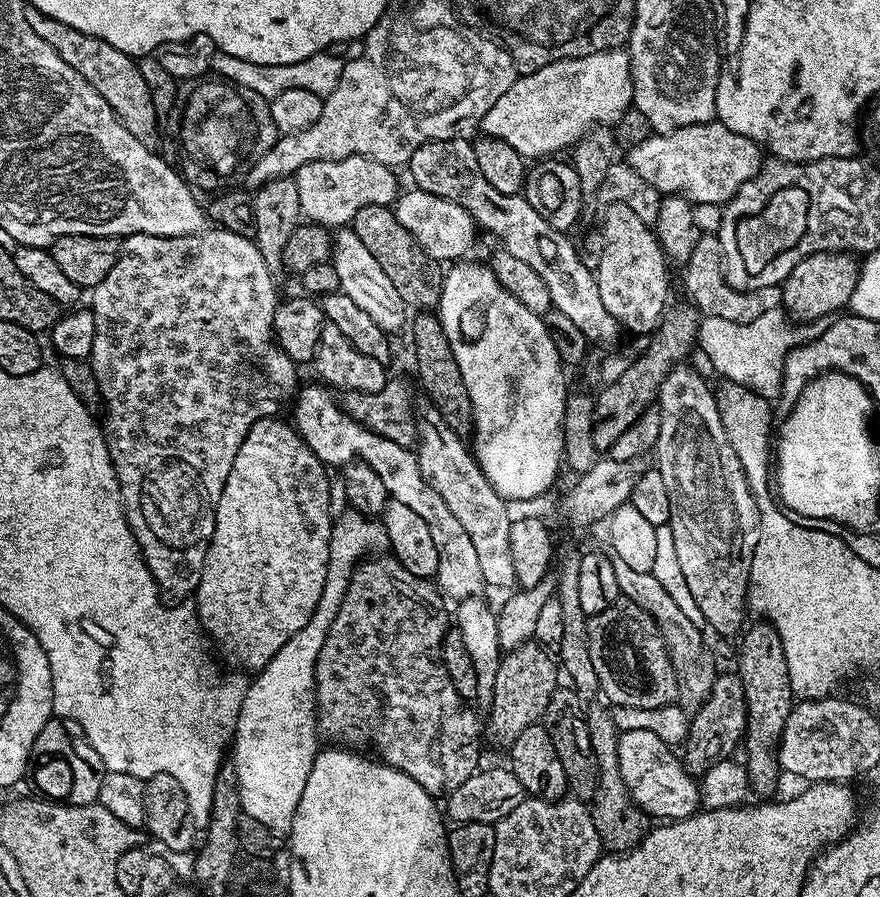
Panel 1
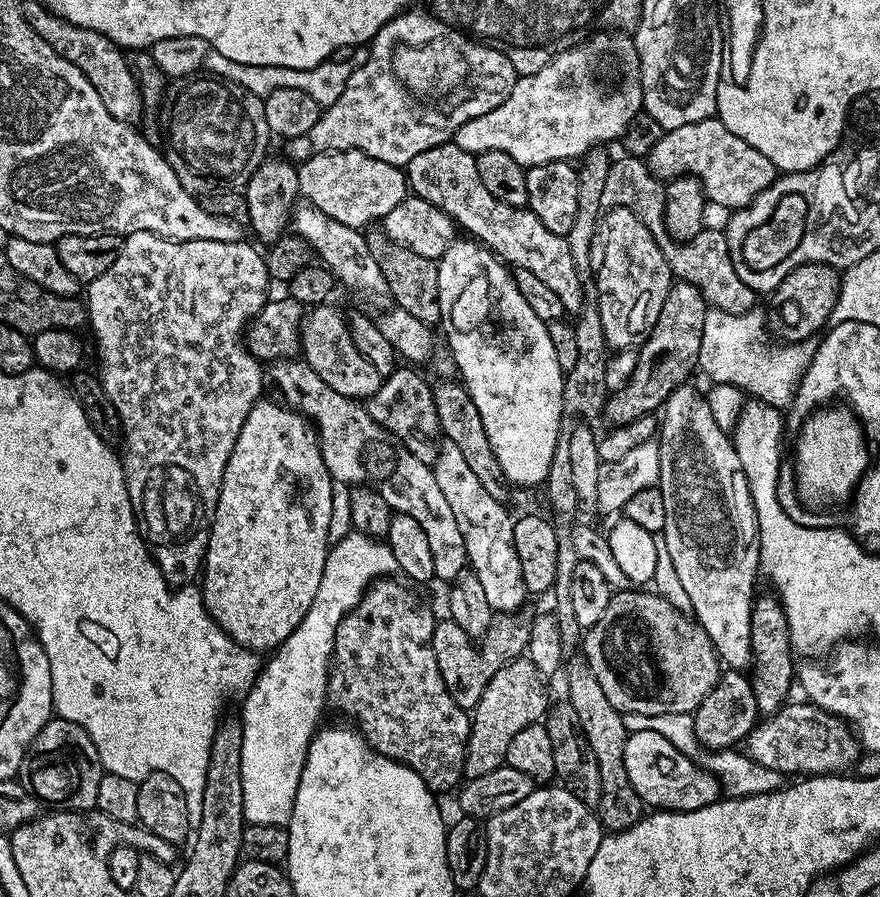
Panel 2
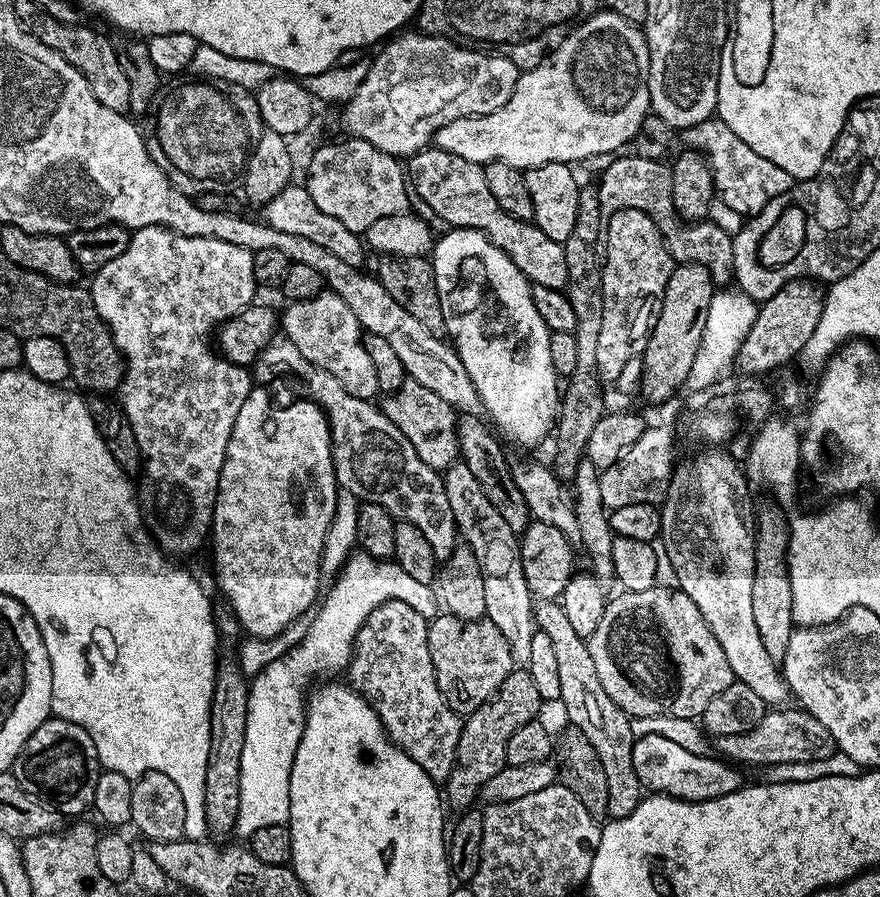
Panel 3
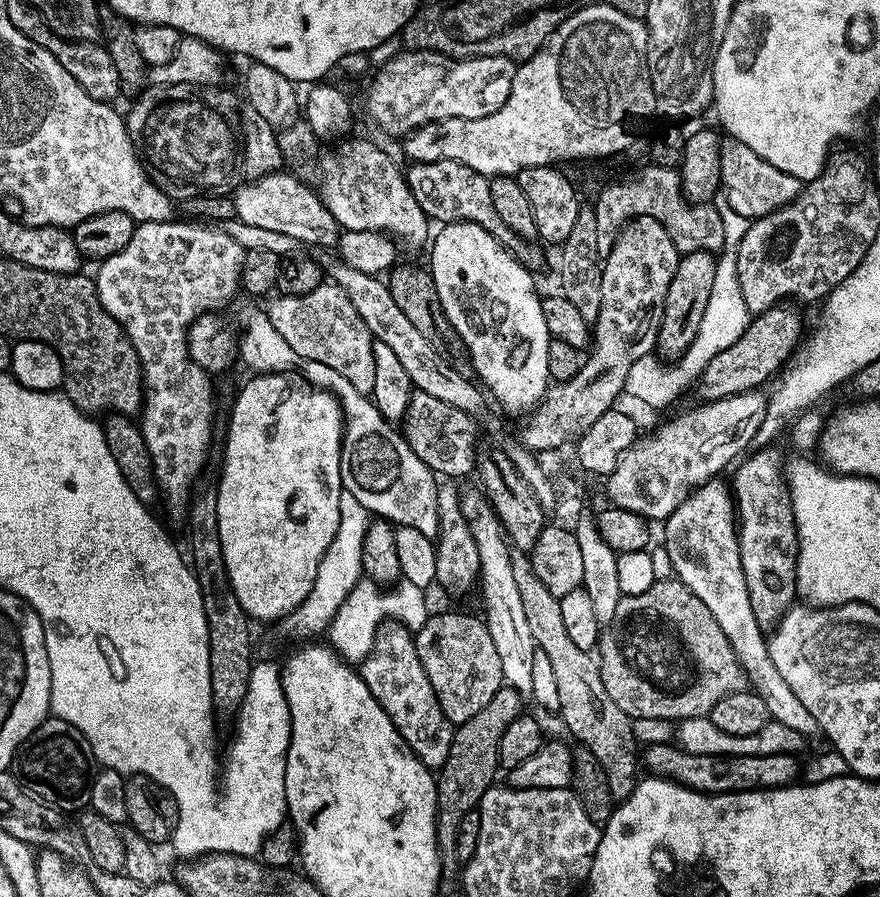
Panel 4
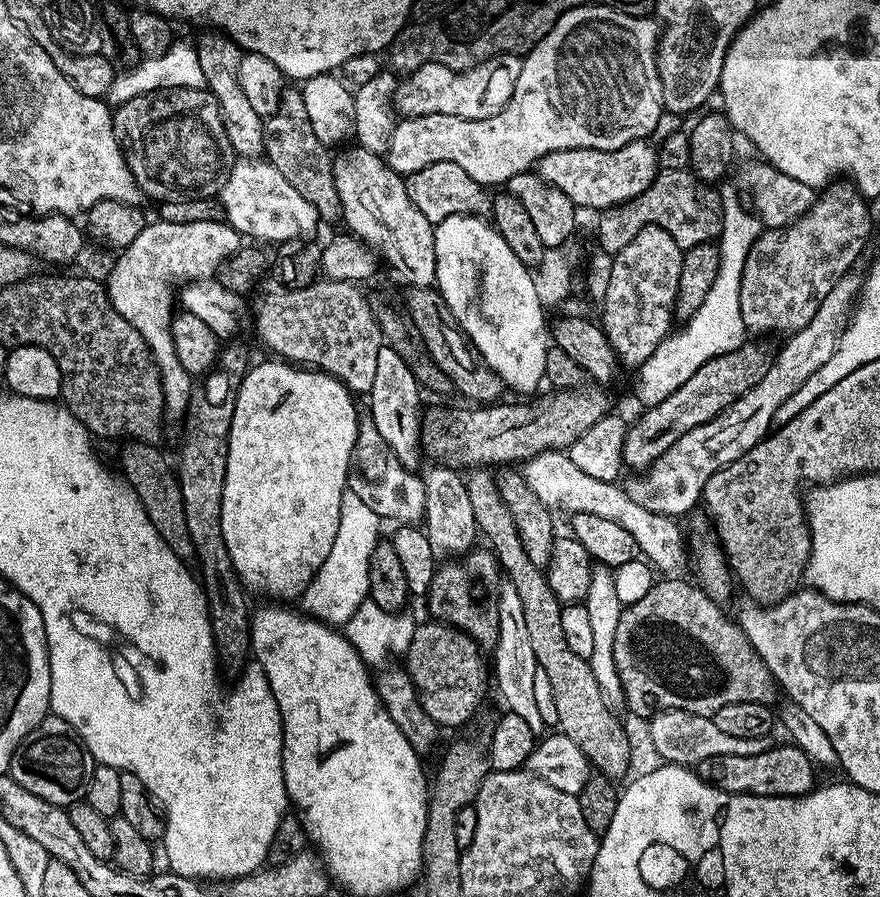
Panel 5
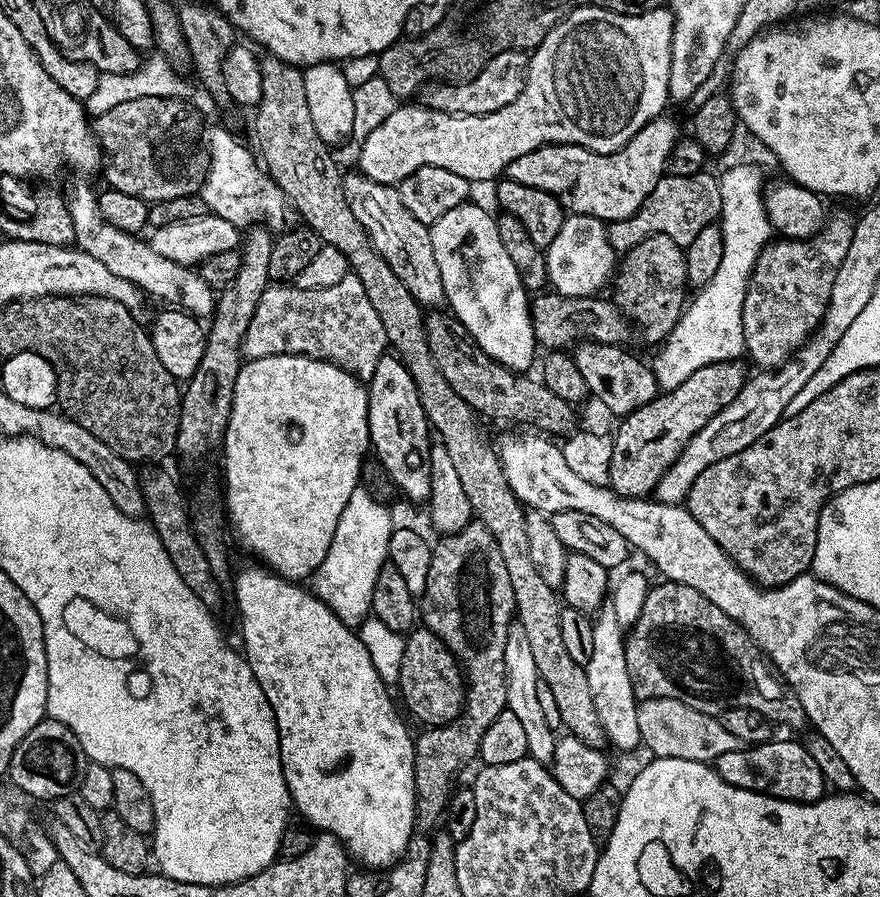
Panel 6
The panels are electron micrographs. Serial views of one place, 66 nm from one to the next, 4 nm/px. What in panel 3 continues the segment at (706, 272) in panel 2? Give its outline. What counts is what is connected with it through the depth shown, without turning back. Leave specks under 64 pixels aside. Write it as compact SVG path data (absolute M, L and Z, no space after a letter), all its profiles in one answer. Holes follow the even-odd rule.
M635 154L624 155L617 155L613 159L617 160L605 170L604 177L600 180L598 195L601 213L608 214L613 211L612 188L628 188L621 194L619 203L626 208L629 208L632 204L651 206L649 216L656 223L660 235L664 237L664 243L667 244L668 252L672 255L676 264L701 264L706 266L706 270L717 285L727 285L724 283L727 280L731 281L734 273L729 257L726 255L726 233L707 218L701 218L695 222L685 222L677 216L676 207L672 201L670 172L661 161L642 158Z

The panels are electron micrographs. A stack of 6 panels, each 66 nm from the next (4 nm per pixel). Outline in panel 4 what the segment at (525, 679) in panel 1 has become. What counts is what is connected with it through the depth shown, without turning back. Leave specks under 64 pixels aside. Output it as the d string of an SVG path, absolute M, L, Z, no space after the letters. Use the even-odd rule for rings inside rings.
M502 687L494 698L474 718L459 725L453 731L450 742L450 754L438 770L436 776L436 841L440 858L445 869L457 867L456 839L458 830L466 814L477 811L480 800L486 790L494 784L496 772L500 768L500 743L506 726L522 714L521 697L510 687Z

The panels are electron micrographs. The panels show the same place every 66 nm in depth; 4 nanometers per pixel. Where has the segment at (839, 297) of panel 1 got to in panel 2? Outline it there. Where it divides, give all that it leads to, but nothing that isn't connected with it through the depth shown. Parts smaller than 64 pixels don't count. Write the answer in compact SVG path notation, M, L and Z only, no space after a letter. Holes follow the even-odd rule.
M828 264L798 266L786 274L786 278L782 278L782 282L770 293L772 313L767 313L766 324L770 332L772 328L771 335L786 344L813 339L829 323L832 306L836 303L836 293L839 291L840 276Z

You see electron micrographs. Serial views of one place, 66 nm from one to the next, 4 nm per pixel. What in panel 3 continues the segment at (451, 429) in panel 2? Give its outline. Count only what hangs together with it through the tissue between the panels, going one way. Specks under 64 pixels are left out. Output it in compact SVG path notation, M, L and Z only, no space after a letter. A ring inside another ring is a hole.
M461 415L456 421L457 440L460 443L459 459L478 478L478 486L482 486L482 494L490 498L490 506L502 514L506 526L517 534L524 531L530 523L530 513L526 504L526 498L522 498L522 490L518 490L518 482L514 482L510 460L504 457L505 445L501 437L479 416Z

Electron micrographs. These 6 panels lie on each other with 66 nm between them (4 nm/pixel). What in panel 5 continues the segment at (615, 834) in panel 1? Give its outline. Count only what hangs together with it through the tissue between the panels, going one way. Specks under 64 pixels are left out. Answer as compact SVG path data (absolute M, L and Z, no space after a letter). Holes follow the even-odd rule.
M474 467L464 476L466 494L470 494L470 506L474 509L476 527L481 537L488 536L487 543L496 554L496 563L506 573L507 583L518 590L522 598L522 611L526 618L526 630L530 630L530 647L534 649L534 658L538 667L546 672L554 690L554 706L558 706L558 728L566 734L586 758L592 761L592 767L601 776L619 781L619 776L627 777L628 763L632 760L632 744L628 741L628 732L620 725L613 709L604 699L594 670L587 660L578 658L566 642L566 633L562 630L562 605L554 590L550 590L547 575L526 554L522 538L518 538L518 526L514 526L514 517L506 508L502 494L498 492L495 475L487 467Z

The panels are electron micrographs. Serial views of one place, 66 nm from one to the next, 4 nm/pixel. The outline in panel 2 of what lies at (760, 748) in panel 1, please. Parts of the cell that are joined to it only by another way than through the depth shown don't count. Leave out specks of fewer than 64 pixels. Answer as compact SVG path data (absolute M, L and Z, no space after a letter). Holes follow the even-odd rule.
M757 595L752 602L750 614L750 646L752 647L751 667L756 668L756 676L751 677L754 702L758 704L760 716L767 718L783 708L789 699L788 691L794 688L794 649L790 630L786 622L784 608L775 595Z

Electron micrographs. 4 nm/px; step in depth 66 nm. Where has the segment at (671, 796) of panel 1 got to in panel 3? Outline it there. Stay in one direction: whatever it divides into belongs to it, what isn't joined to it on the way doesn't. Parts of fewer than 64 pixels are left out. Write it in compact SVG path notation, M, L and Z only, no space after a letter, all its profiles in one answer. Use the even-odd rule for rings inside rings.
M658 734L638 737L634 742L634 774L638 774L641 789L652 794L673 796L690 802L722 798L745 787L746 779L744 780L743 774L739 771L743 772L727 758L717 758L712 754L705 756L692 754L685 747L678 746L669 738L660 737Z

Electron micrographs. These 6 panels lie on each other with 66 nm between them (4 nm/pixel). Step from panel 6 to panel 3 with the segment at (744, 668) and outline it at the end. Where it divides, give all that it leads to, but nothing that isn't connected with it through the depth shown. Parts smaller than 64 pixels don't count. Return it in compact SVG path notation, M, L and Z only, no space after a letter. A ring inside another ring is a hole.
M655 586L641 592L624 590L620 594L605 603L598 630L587 637L590 658L594 658L602 690L606 690L606 694L610 694L614 703L630 718L673 716L696 720L703 717L706 706L710 706L710 698L722 694L726 686L733 684L734 677L722 645L718 638L714 638L714 630L710 630L706 618L702 618L702 610L690 602L685 592L671 588Z

